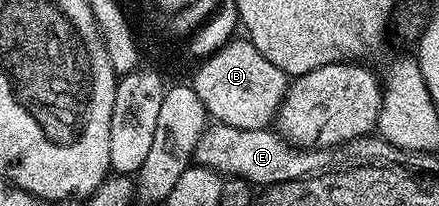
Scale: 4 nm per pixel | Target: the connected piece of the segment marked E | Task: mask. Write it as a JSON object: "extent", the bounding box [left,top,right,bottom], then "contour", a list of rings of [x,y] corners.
{"extent":[195,124,407,188],"contour":[[[213,124],[201,134],[195,162],[222,176],[246,178],[254,187],[264,188],[283,184],[287,180],[326,174],[328,170],[339,170],[347,166],[399,166],[406,161],[404,158],[407,158],[406,151],[391,145],[380,136],[356,138],[331,150],[305,150],[301,146],[292,146],[273,128],[248,130]]]}

